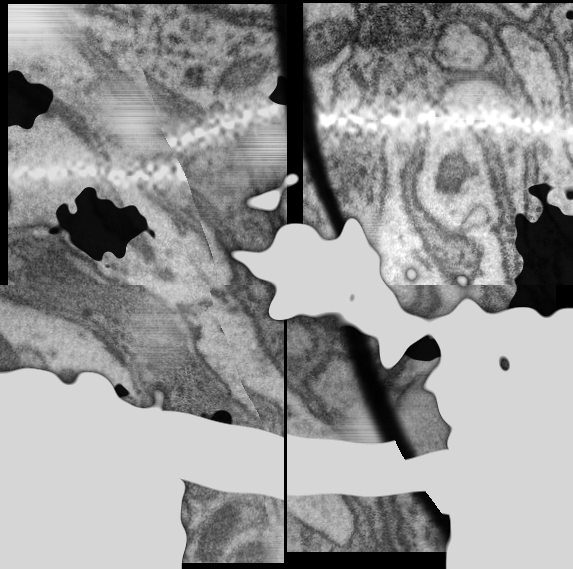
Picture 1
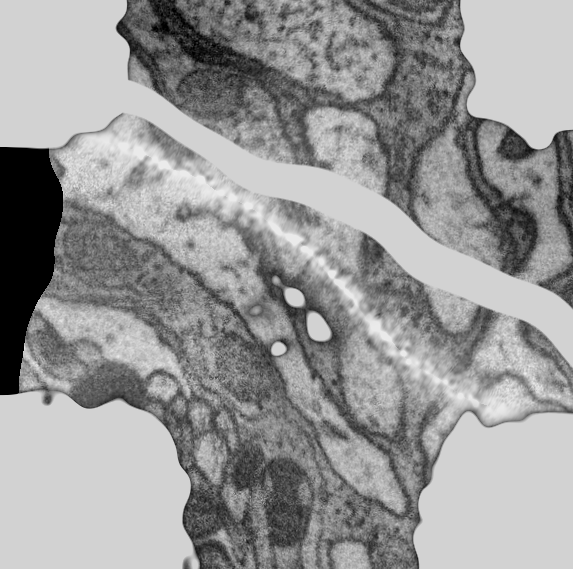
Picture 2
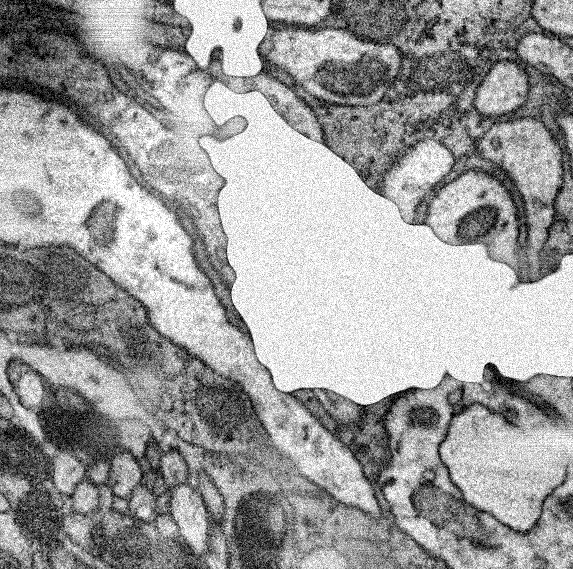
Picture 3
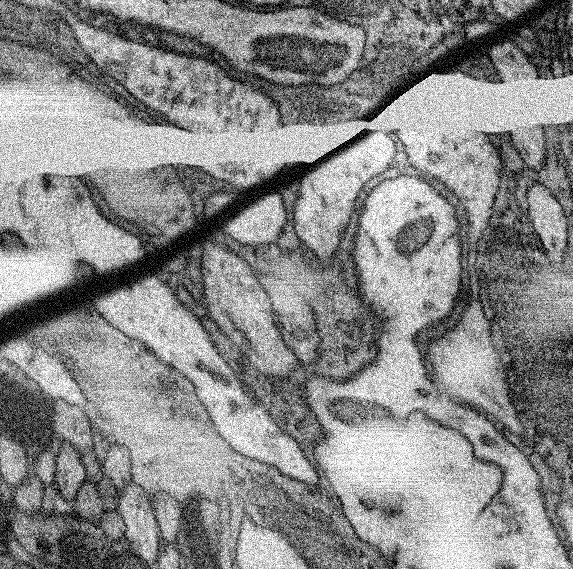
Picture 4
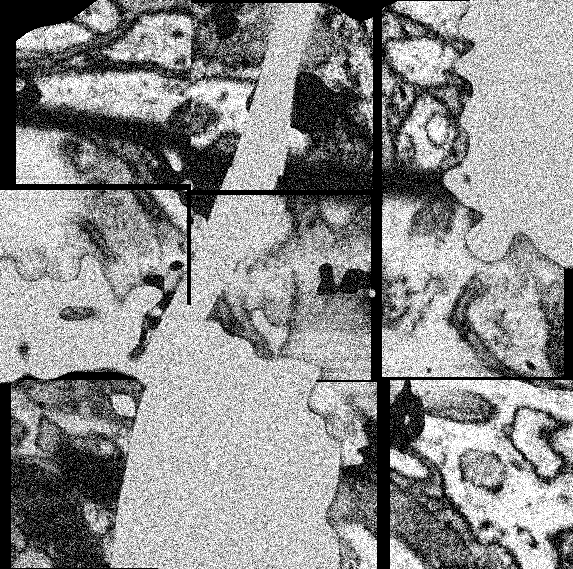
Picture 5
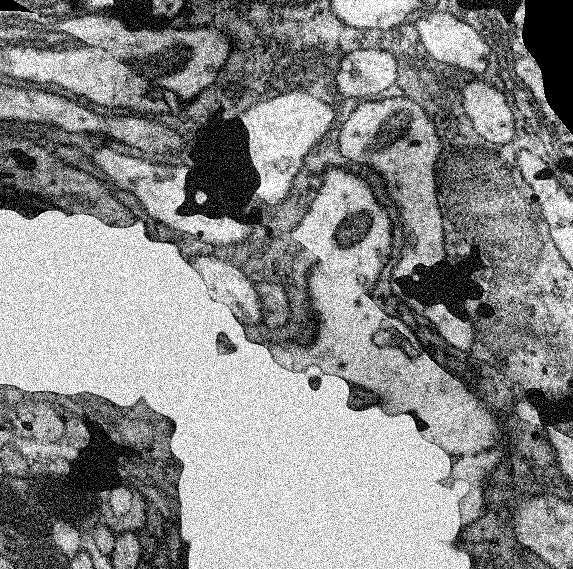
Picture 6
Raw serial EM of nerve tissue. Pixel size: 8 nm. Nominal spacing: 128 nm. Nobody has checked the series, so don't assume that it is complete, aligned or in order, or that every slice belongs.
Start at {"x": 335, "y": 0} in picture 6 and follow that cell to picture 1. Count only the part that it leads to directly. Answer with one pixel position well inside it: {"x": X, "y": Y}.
{"x": 532, "y": 62}

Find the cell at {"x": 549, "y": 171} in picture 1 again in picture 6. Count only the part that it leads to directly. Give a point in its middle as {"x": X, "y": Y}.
{"x": 451, "y": 41}

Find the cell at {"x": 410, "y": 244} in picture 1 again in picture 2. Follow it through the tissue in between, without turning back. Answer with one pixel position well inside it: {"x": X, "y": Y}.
{"x": 455, "y": 215}

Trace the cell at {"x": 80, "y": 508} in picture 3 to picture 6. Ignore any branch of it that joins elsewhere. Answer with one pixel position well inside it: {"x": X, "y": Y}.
{"x": 82, "y": 566}

